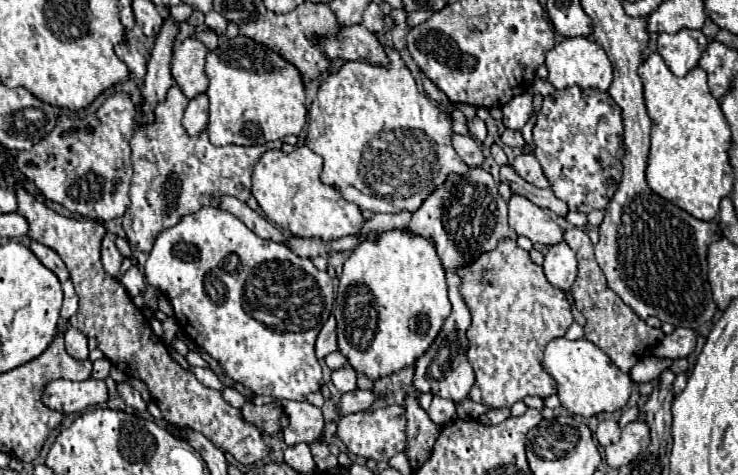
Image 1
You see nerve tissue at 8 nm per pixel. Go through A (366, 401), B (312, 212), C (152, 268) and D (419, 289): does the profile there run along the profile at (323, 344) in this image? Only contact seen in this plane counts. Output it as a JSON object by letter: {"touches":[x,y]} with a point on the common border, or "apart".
{"A":"apart","B":"apart","C":{"touches":[316,338]},"D":{"touches":[335,331]}}

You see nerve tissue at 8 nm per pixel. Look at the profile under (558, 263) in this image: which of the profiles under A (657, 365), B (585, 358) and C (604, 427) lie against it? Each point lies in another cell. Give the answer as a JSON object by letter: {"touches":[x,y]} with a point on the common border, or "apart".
{"A":"apart","B":"apart","C":"apart"}

